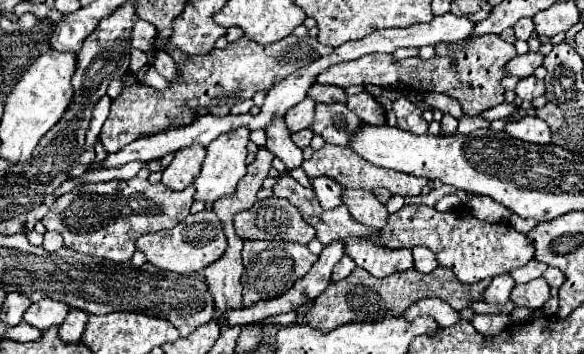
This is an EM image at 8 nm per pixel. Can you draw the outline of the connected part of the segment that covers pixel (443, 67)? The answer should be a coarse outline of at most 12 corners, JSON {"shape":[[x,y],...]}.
{"shape":[[498,35],[452,43],[432,59],[370,53],[316,81],[346,89],[442,93],[470,117],[502,103],[506,63]]}

